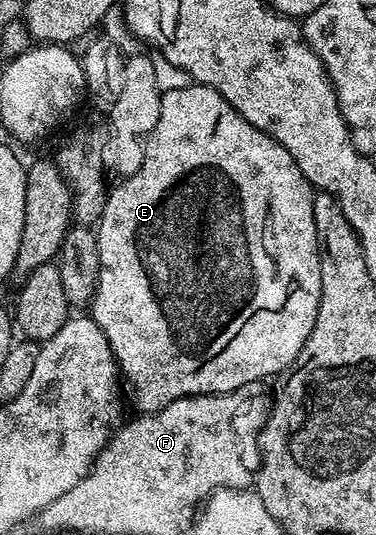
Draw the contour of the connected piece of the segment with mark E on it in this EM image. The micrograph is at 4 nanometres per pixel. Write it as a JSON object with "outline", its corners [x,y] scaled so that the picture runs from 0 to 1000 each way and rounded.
{"outline":[[[511,157],[428,178],[423,224],[386,260],[386,290],[375,312],[340,327],[311,350],[287,357],[255,417],[258,462],[269,507],[258,544],[247,550],[242,593],[285,628],[319,705],[375,774],[410,774],[479,744],[532,736],[598,736],[644,725],[668,712],[713,710],[723,699],[766,693],[795,665],[827,613],[854,559],[854,469],[843,458],[843,428],[832,409],[835,350],[795,321],[795,307],[774,299],[774,284],[721,254],[689,247],[582,172],[559,161]]]}

